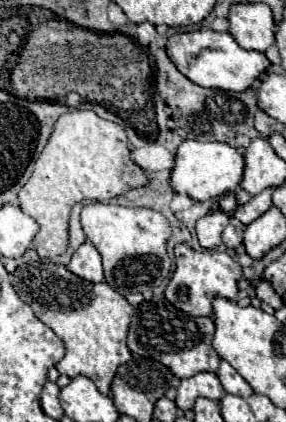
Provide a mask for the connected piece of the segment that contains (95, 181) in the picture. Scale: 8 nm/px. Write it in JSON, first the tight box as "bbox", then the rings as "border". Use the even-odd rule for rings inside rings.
{"bbox":[19,111,147,257],"border":[[[69,111],[59,121],[55,123],[55,133],[51,135],[51,141],[39,155],[35,163],[35,171],[27,185],[19,191],[19,201],[23,213],[35,217],[39,221],[39,235],[35,237],[35,249],[39,257],[59,257],[67,251],[69,247],[69,213],[71,207],[79,201],[109,201],[111,197],[125,195],[131,189],[147,187],[147,173],[131,161],[131,149],[129,149],[129,139],[123,131],[121,125],[101,119],[93,111]]]}

